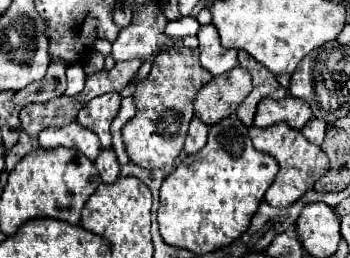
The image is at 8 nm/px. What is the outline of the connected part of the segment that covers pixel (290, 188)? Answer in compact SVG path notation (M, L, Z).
M284 122L272 124L268 128L250 126L250 138L252 138L252 144L254 144L256 150L274 156L276 162L278 162L278 166L280 166L280 170L276 174L276 180L272 182L272 186L268 188L266 198L264 198L270 206L284 208L284 206L294 204L300 196L304 196L306 190L312 188L312 184L316 182L316 178L320 178L328 170L328 156L324 154L324 150L320 146L308 142L300 134L300 130L292 130Z

